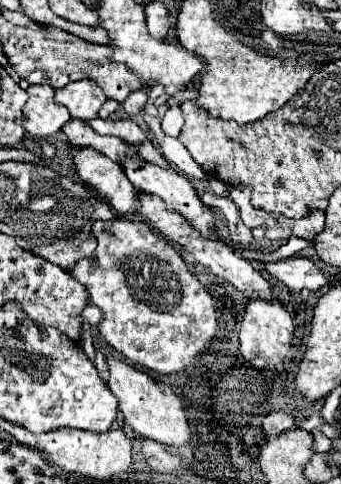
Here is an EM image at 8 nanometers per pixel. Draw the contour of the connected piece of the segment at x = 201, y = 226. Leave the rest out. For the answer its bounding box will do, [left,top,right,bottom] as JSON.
[121,158,215,232]

